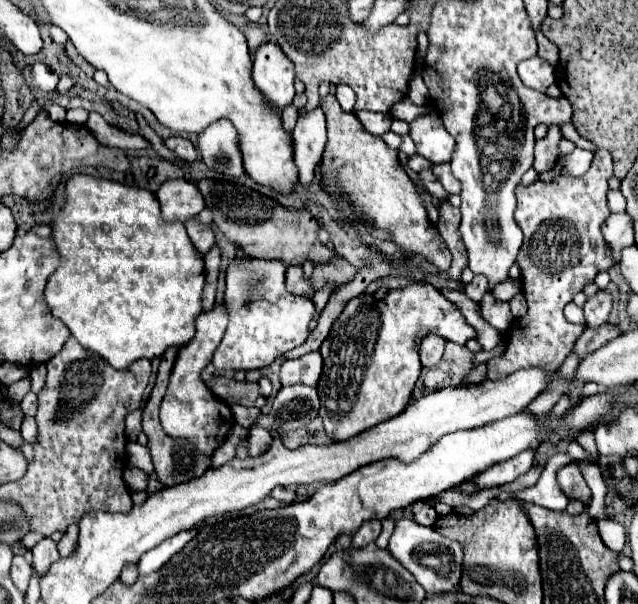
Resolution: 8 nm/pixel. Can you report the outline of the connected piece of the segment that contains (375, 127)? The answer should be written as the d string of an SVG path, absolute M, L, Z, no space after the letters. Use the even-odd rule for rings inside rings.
M360 110L356 112L358 120L362 122L362 126L374 134L374 136L382 136L384 132L390 130L390 124L392 124L392 118L388 114L378 114L378 112L368 112L368 110Z

